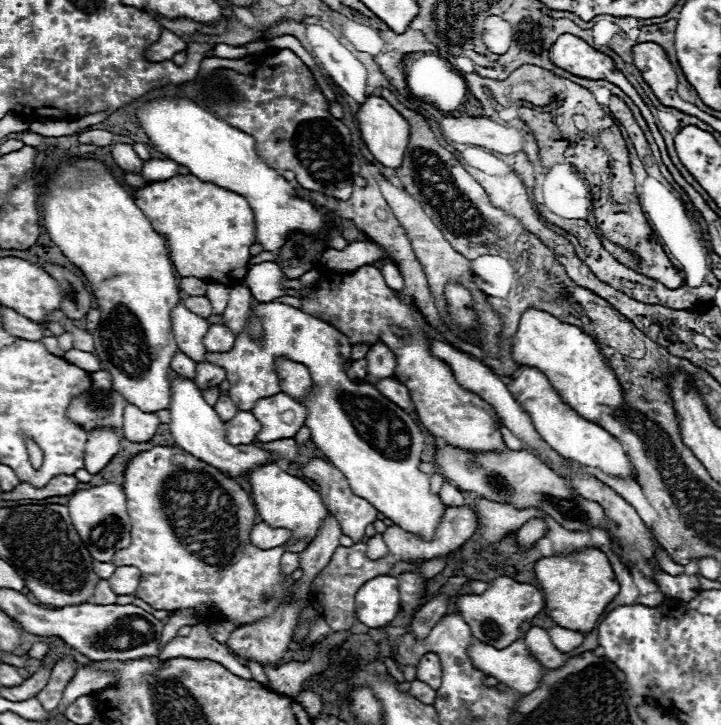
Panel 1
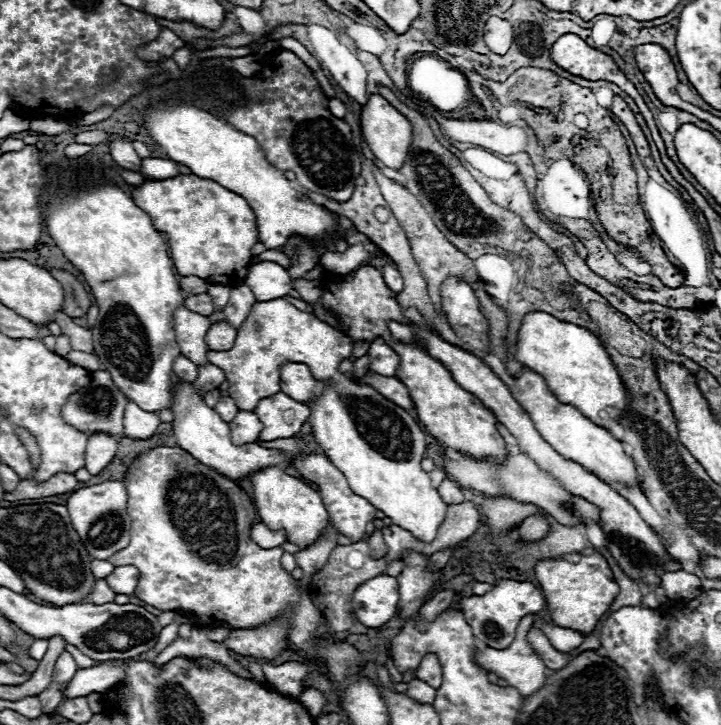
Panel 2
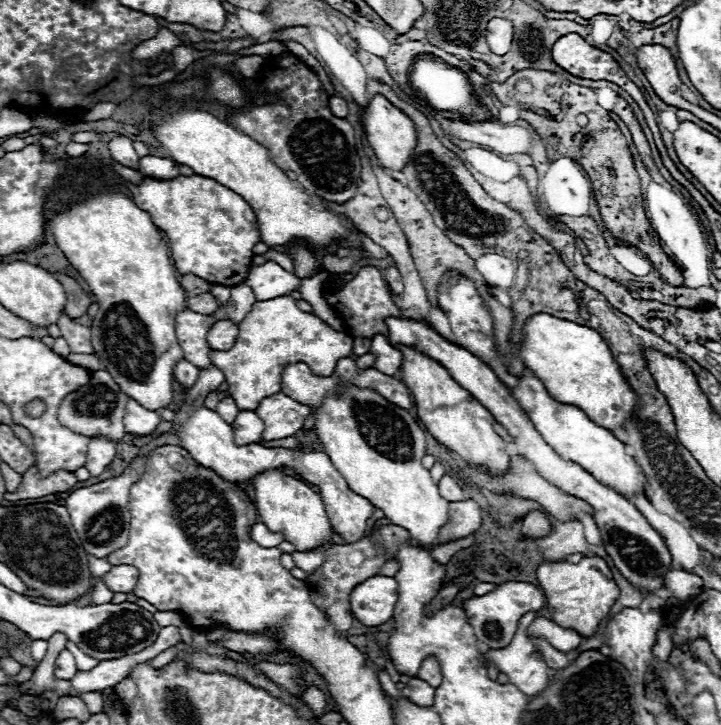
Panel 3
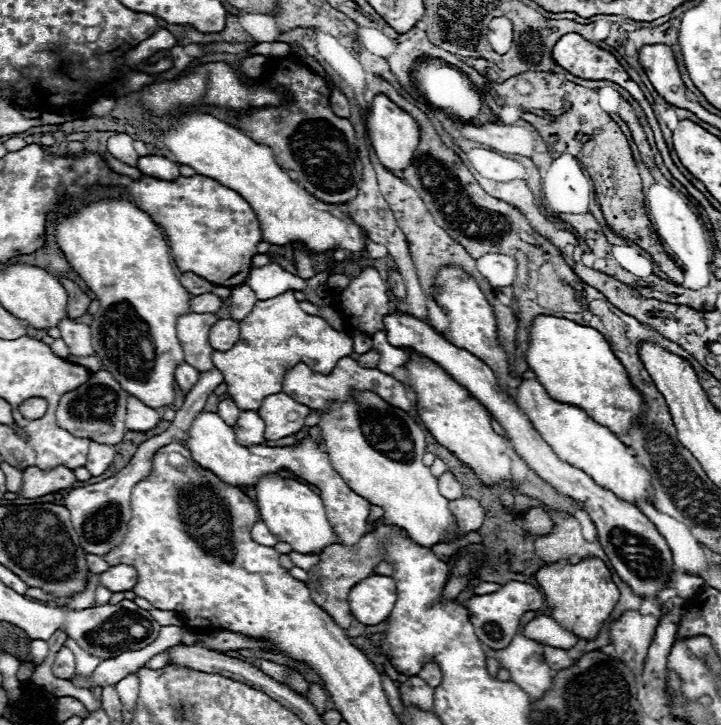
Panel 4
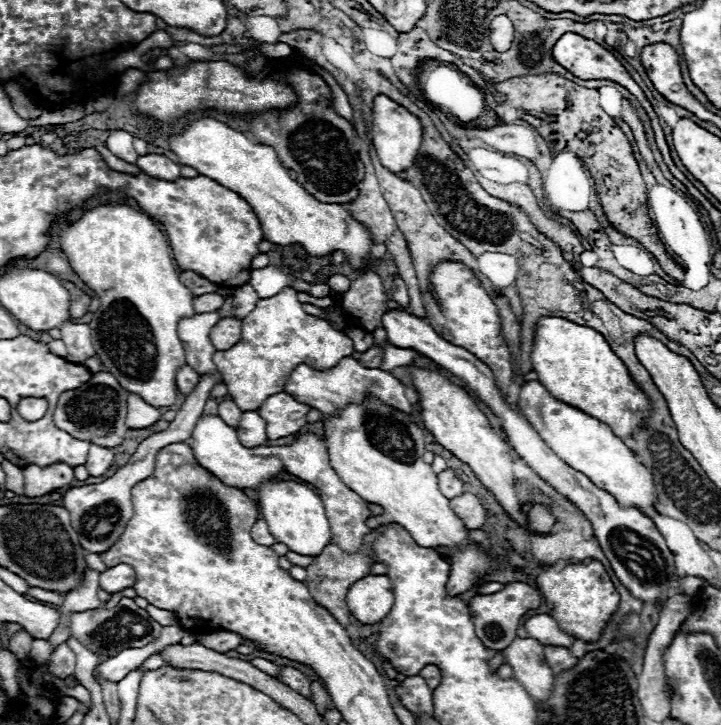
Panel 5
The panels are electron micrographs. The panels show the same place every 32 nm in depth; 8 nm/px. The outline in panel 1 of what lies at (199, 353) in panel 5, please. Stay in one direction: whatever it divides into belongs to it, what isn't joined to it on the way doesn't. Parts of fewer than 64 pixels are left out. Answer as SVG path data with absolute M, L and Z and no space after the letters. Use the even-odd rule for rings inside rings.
M178 304L172 310L170 318L172 318L172 332L174 332L178 348L186 356L190 356L194 362L204 362L206 360L206 348L202 344L202 338L208 332L210 324L204 318L186 310L182 304Z

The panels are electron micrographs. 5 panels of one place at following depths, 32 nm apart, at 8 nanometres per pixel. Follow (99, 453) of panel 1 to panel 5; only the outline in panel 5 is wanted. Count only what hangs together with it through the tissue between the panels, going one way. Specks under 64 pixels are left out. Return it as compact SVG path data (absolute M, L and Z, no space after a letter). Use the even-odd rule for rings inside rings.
M90 446L90 454L88 454L88 462L84 464L90 472L90 476L102 476L114 460L114 450L112 448L104 448L104 446Z

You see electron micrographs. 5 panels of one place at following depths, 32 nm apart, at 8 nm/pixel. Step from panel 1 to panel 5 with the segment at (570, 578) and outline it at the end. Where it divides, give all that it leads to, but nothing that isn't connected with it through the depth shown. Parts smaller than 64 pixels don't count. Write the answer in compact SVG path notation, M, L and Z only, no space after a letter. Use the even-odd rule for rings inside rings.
M600 560L568 564L562 570L558 570L556 566L548 566L538 574L536 582L538 590L544 594L546 606L550 608L550 616L560 624L564 632L584 642L594 642L600 638L602 628L620 602L620 594Z

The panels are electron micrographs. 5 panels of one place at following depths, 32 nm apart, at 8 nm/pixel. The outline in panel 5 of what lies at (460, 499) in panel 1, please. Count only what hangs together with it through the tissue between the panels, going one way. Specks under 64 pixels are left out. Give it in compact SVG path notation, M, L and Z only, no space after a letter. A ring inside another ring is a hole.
M448 468L444 470L442 474L438 474L438 484L440 484L440 492L446 496L446 498L456 498L456 494L462 494L462 482L456 478L456 474Z

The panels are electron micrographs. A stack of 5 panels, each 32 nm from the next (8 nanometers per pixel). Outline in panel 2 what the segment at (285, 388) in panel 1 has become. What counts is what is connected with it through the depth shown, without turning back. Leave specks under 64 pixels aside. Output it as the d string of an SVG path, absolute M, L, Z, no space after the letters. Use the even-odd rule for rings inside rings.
M284 362L280 366L280 380L282 380L280 382L282 392L298 402L316 398L326 386L312 378L306 364L296 364L296 362Z

